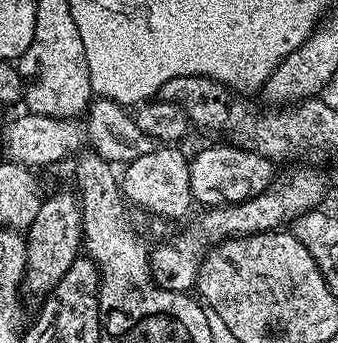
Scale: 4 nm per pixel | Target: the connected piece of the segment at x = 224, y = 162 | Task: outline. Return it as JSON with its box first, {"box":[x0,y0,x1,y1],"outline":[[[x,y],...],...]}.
{"box":[189,144,276,208],"outline":[[[234,144],[227,146],[207,146],[194,155],[190,155],[189,166],[189,188],[192,199],[199,202],[203,208],[221,206],[244,202],[258,194],[264,194],[272,182],[276,181],[276,163],[270,158],[261,156],[257,152],[248,150]]]}

